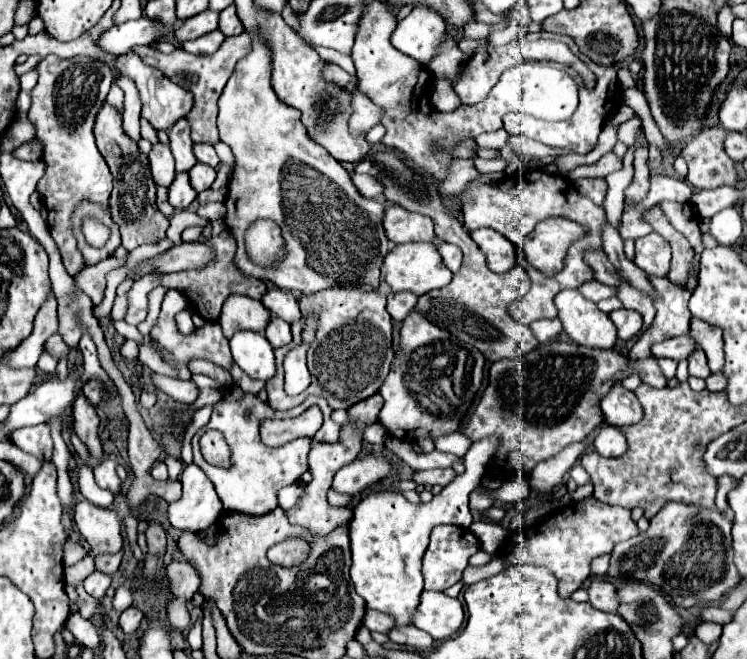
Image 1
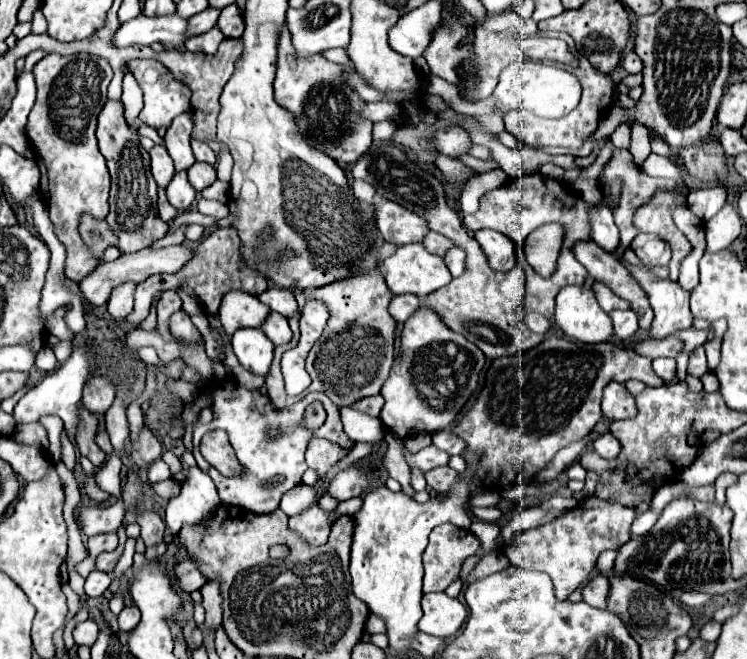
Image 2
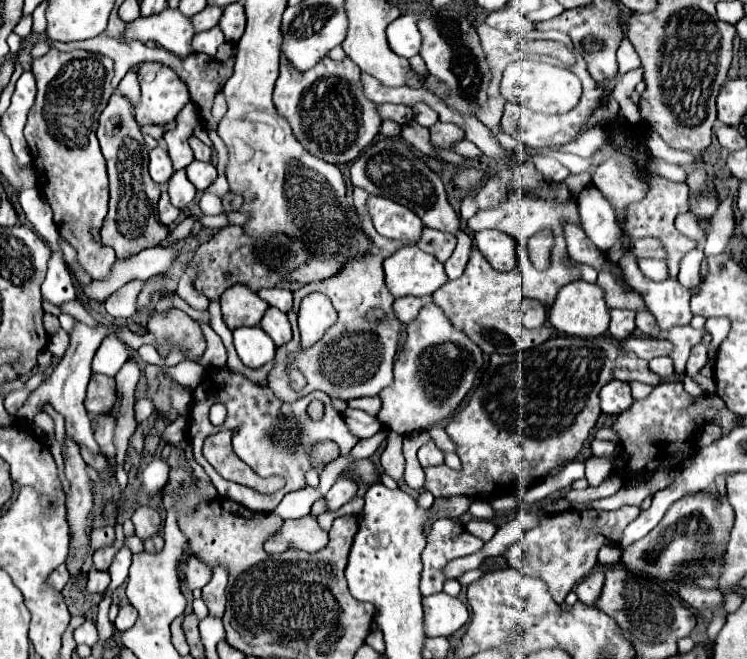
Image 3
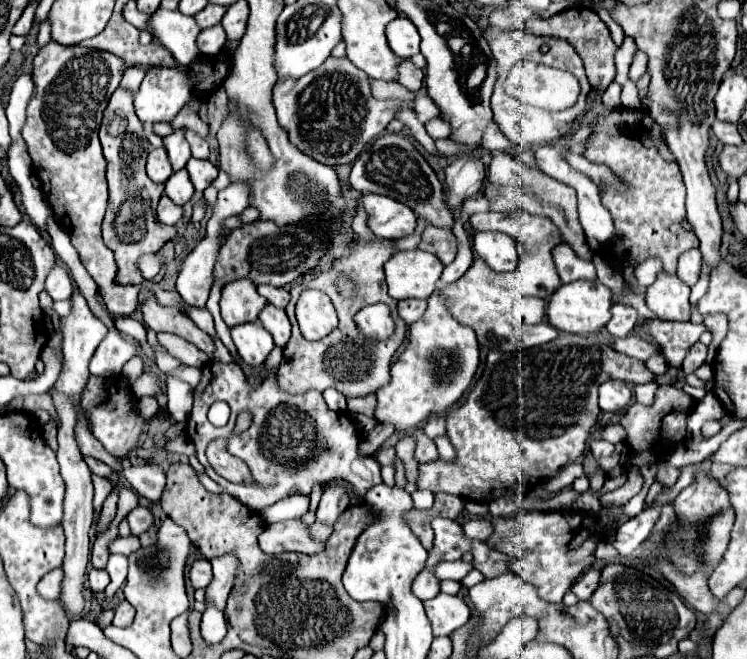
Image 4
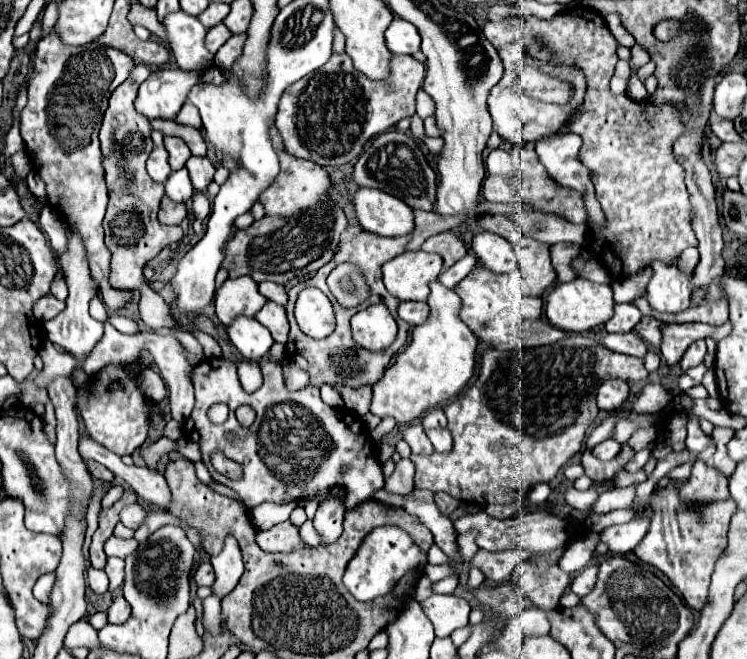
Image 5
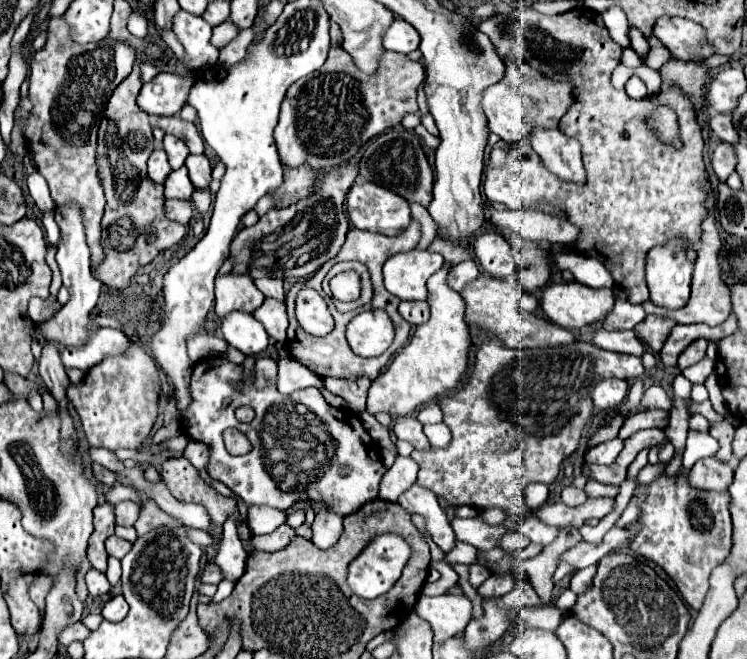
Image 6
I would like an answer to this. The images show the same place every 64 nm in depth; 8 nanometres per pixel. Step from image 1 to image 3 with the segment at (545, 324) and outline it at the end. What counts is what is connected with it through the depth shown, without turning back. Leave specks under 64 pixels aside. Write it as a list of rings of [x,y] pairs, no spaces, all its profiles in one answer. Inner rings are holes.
[[[524,298],[520,308],[522,308],[526,328],[542,328],[546,324],[546,308],[540,302]]]

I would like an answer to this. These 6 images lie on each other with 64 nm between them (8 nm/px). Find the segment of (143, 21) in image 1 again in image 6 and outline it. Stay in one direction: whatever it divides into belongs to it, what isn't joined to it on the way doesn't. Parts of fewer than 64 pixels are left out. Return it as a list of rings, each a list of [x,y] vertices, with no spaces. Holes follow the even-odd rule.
[[[180,10],[172,18],[172,32],[180,40],[186,52],[184,66],[190,70],[206,70],[216,64],[218,60],[218,48],[210,44],[212,26],[204,22],[200,16],[188,14]]]

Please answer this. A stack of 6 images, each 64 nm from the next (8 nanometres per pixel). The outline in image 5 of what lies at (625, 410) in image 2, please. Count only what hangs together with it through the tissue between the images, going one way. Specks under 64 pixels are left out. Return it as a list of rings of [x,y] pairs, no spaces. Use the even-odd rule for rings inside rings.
[[[606,380],[598,386],[598,408],[600,410],[618,410],[630,396],[628,382],[624,380]]]

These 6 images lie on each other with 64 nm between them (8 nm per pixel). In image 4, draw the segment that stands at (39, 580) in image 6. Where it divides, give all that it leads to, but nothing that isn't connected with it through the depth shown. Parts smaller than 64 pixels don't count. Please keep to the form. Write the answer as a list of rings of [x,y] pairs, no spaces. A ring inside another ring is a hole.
[[[60,568],[48,572],[40,584],[38,584],[38,592],[44,596],[44,598],[58,598],[58,592],[60,592],[60,580],[64,580],[64,572],[60,572]]]

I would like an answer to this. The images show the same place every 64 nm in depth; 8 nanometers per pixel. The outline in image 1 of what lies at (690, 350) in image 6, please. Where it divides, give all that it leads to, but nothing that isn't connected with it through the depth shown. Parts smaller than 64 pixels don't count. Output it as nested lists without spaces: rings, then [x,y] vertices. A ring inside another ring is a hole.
[[[696,348],[696,352],[692,354],[692,358],[688,358],[690,362],[690,374],[692,376],[698,376],[698,378],[708,378],[712,372],[708,368],[708,362],[706,362],[706,354],[704,350]]]

